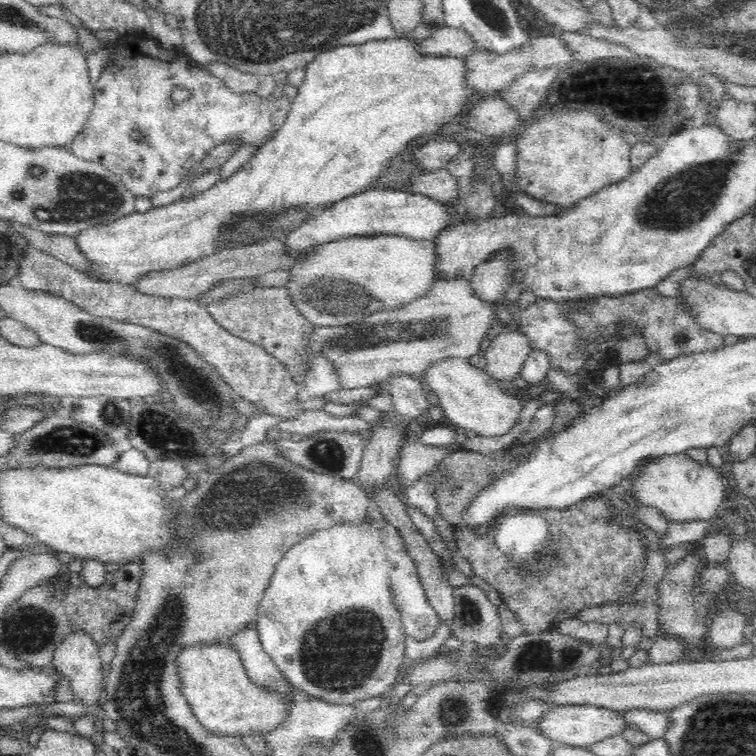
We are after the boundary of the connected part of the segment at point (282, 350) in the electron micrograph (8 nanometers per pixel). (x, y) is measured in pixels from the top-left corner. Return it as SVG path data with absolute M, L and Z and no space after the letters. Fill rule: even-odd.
M256 287L240 290L234 296L230 294L214 304L208 304L206 310L224 330L262 347L269 355L284 363L298 387L303 388L308 374L308 365L304 363L308 360L306 344L310 342L306 334L310 334L316 325L302 316L292 300L286 287Z

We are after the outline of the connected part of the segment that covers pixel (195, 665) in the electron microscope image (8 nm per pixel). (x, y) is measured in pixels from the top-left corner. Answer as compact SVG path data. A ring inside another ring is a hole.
M230 644L187 646L178 656L180 688L204 728L215 734L256 736L269 733L287 717L289 702L279 692L256 686L246 674L240 653Z

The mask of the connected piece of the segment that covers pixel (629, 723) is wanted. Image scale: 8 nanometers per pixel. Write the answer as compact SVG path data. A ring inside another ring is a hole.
M646 709L622 711L626 728L634 727L645 732L651 739L662 739L664 732L670 728L670 713Z

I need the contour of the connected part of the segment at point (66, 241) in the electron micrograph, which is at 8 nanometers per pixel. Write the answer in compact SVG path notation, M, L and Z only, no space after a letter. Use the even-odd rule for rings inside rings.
M6 220L16 231L20 231L26 239L28 244L66 264L72 268L83 272L90 278L96 279L96 273L90 269L90 261L86 259L86 255L80 251L76 239L71 236L48 234L40 230L28 228L18 222Z

